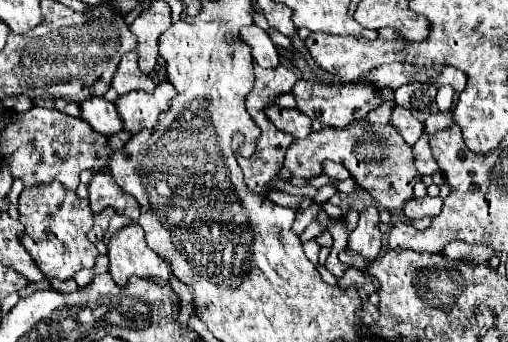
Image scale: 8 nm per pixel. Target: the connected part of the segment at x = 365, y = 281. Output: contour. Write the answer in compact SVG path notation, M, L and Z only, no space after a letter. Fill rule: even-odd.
M349 266L347 272L345 272L345 276L339 278L339 286L341 286L341 288L347 288L347 286L353 286L353 284L359 284L361 288L365 288L367 294L373 294L373 292L377 290L377 288L373 286L371 278L367 278L367 276L363 274L363 270L359 270L359 268L355 268L355 266Z

